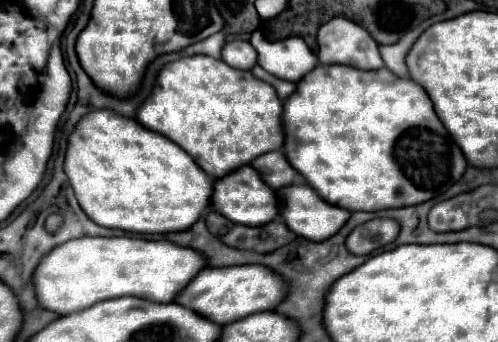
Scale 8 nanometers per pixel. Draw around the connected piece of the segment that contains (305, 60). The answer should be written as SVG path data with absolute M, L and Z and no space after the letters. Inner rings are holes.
M260 31L250 37L252 47L258 51L258 65L268 73L286 81L300 81L318 65L318 57L304 43L302 37L288 37L284 41L268 41Z

